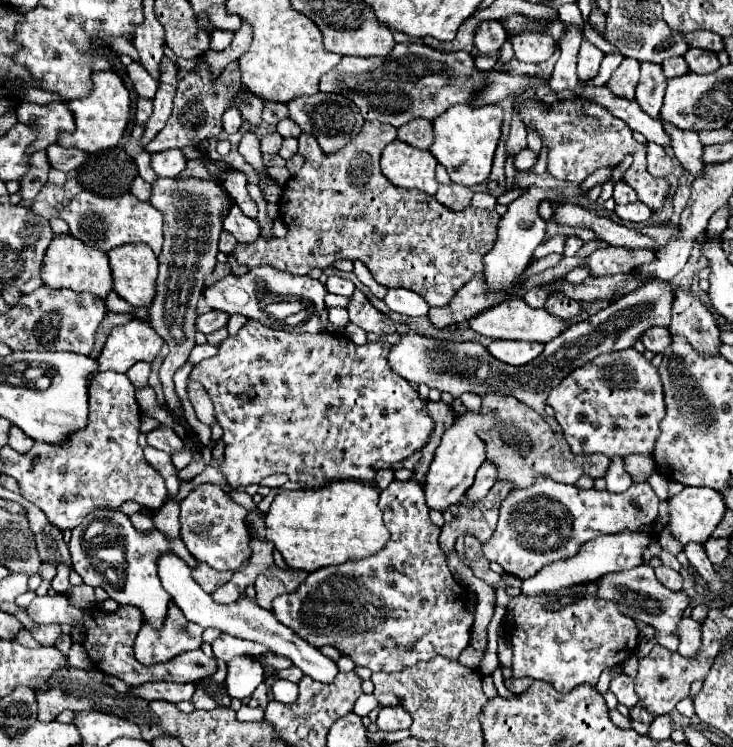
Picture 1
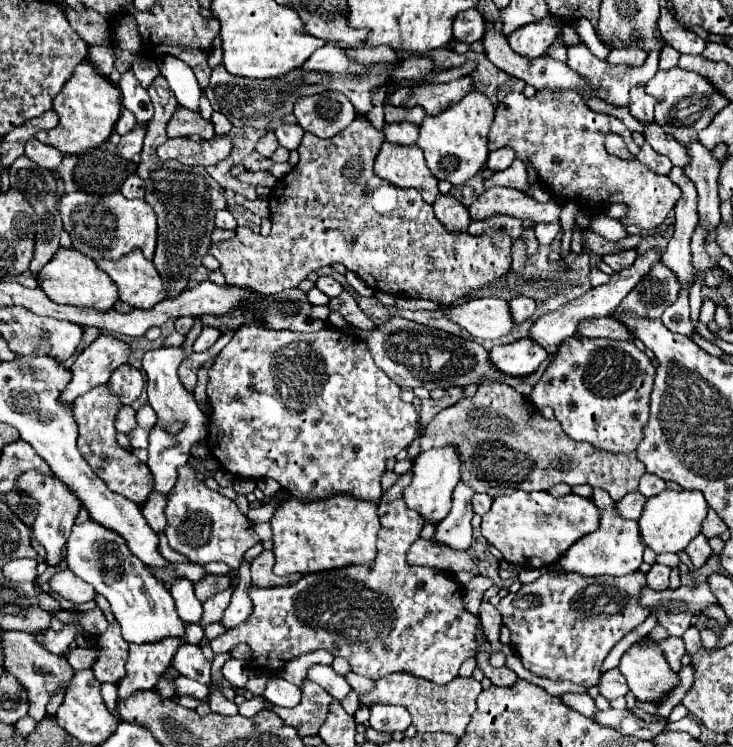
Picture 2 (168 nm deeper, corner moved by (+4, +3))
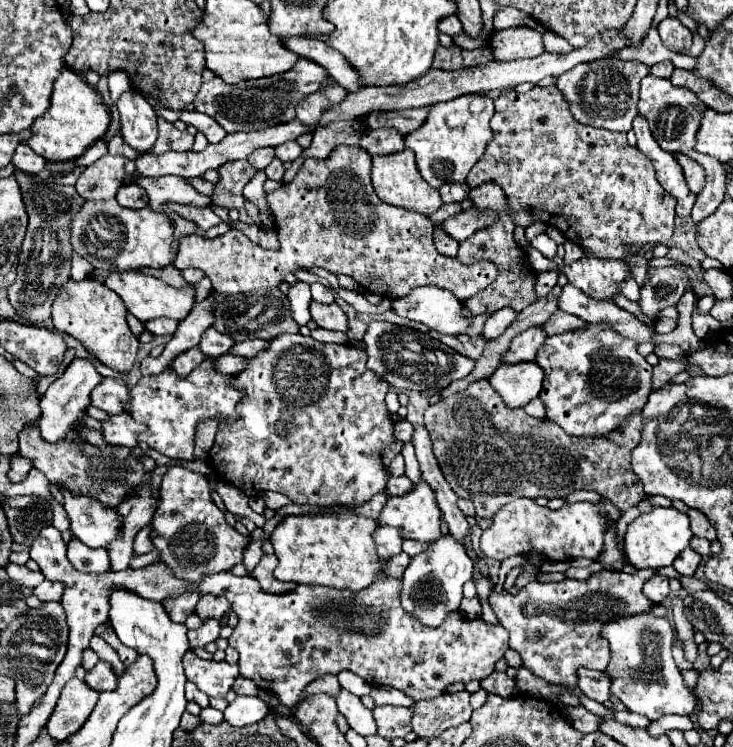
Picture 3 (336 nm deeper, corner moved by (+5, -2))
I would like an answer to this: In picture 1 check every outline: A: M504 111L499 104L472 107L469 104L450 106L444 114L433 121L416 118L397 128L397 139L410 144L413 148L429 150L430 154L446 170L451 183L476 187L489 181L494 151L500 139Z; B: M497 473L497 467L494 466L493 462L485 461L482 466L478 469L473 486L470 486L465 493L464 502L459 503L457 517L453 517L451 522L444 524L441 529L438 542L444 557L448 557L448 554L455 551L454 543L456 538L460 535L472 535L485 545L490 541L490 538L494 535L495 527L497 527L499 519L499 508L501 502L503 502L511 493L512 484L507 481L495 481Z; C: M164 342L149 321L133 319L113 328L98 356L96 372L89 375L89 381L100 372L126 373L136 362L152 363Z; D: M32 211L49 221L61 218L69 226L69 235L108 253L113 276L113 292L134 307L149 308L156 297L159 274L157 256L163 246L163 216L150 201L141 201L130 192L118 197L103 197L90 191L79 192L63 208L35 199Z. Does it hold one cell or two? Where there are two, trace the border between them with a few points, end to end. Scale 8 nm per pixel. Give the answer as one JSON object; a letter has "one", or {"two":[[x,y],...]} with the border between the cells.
{"A":{"two":[[432,121],[433,139],[428,149]]},"B":{"two":[[495,481],[487,493],[473,505],[467,506],[463,504]]},"C":"one","D":{"two":[[106,252],[125,243],[142,242],[149,247],[156,257]]}}

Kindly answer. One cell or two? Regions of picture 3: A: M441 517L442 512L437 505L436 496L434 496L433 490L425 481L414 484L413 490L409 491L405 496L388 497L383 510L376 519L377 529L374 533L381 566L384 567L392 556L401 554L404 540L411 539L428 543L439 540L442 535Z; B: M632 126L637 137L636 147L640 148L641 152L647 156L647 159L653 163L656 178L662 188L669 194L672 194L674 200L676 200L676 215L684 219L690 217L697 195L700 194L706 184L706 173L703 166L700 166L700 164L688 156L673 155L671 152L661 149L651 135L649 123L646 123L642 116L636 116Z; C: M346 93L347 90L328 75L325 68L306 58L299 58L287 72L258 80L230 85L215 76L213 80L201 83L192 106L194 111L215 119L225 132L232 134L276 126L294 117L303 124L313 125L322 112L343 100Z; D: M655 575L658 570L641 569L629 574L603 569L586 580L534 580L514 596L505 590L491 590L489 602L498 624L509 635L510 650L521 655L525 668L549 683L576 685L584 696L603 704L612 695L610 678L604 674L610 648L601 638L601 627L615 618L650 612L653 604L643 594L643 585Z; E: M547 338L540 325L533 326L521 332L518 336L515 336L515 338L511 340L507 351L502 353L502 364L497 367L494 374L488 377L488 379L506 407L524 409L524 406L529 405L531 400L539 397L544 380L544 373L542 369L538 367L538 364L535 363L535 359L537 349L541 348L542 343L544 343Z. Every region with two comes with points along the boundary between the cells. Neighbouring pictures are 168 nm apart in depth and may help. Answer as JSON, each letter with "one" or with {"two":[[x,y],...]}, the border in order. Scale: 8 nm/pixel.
{"A":{"two":[[377,527],[393,526],[404,539]]},"B":{"two":[[676,155],[675,159],[682,170],[686,185],[696,195]]},"C":{"two":[[327,74],[320,85],[295,106],[296,116]]},"D":{"two":[[603,672],[584,666],[579,667],[576,670],[576,685]]},"E":{"two":[[534,362],[518,362],[502,363]]}}

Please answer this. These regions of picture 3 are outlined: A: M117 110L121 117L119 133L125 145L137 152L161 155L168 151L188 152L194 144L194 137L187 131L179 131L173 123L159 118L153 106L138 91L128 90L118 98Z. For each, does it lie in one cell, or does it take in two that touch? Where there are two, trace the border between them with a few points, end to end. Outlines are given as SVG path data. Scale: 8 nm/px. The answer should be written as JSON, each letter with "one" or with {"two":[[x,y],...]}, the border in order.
{"A":{"two":[[159,118],[156,121],[156,138],[149,151]]}}

